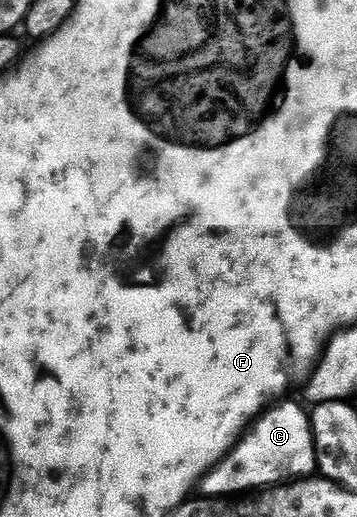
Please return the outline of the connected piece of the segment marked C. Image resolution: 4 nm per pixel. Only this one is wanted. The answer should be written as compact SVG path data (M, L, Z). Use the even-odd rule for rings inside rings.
M275 403L269 410L263 412L242 439L234 445L234 449L202 479L200 492L203 497L232 498L237 494L248 494L253 490L261 490L283 482L310 478L315 475L314 433L310 429L307 409L302 409L298 404L286 403Z

